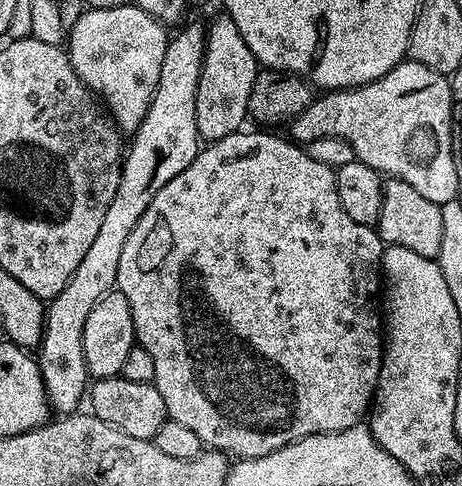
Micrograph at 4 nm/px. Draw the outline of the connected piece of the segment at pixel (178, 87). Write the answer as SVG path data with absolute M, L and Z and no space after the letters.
M188 25L178 28L174 32L178 33L166 40L163 67L159 67L155 95L147 107L147 115L141 120L141 126L132 134L130 141L133 142L130 145L128 142L121 163L119 187L115 191L115 199L111 199L111 207L107 207L107 215L103 215L99 232L95 234L79 267L75 267L75 275L71 275L67 287L63 287L63 291L59 291L59 295L48 302L45 310L45 332L41 335L35 356L52 408L61 415L72 414L86 396L91 378L83 359L83 323L87 323L91 307L95 307L95 303L99 303L99 299L103 299L103 295L116 286L119 255L123 255L123 243L127 243L127 235L135 231L135 223L139 223L151 199L155 199L155 195L163 191L163 187L167 187L167 183L171 183L179 171L186 169L199 152L195 127L195 91L199 91L206 26Z

